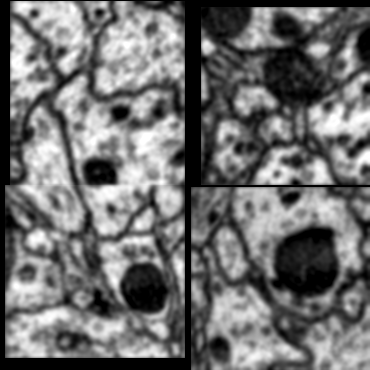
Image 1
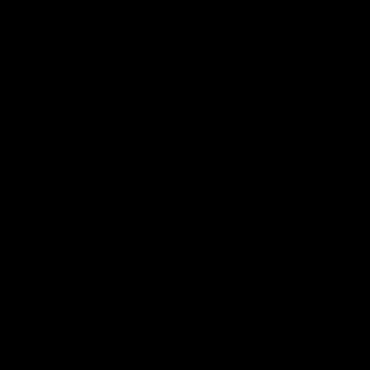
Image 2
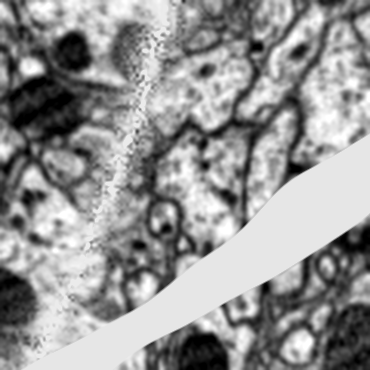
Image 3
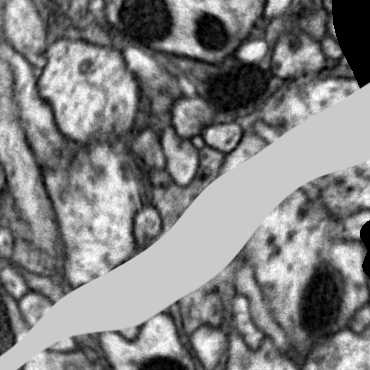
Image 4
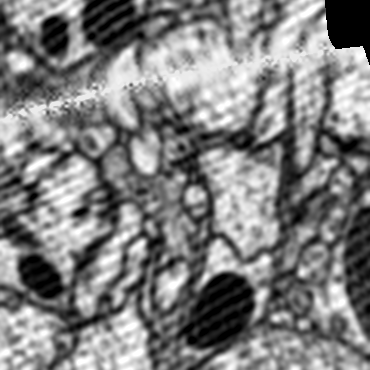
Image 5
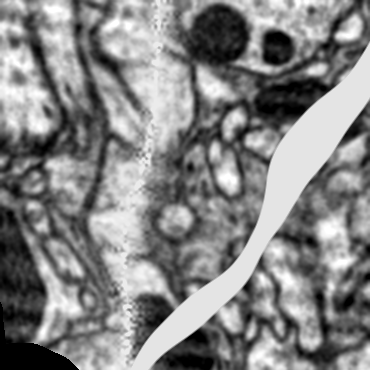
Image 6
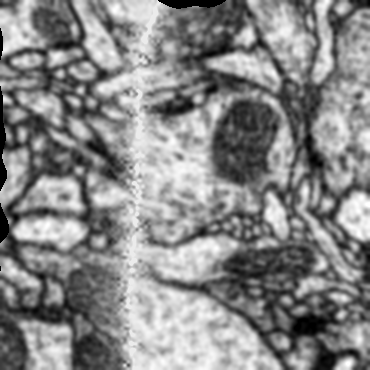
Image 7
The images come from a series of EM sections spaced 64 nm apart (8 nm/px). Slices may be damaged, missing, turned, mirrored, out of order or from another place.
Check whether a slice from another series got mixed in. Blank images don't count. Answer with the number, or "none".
7

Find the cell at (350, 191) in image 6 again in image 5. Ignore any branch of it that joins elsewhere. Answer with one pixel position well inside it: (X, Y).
(41, 163)

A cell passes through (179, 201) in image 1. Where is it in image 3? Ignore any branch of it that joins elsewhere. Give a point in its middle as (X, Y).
(165, 216)

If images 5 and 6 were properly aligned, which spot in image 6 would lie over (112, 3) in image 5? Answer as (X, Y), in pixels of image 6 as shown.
(216, 20)

